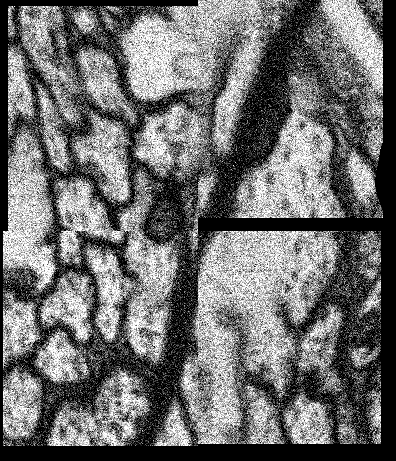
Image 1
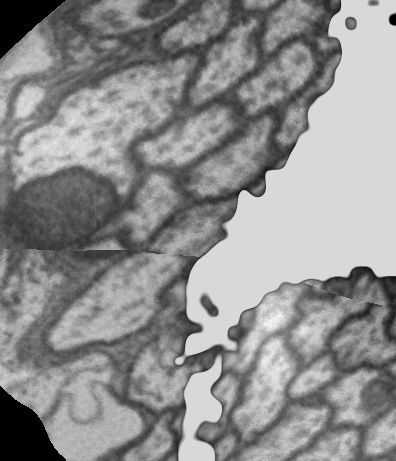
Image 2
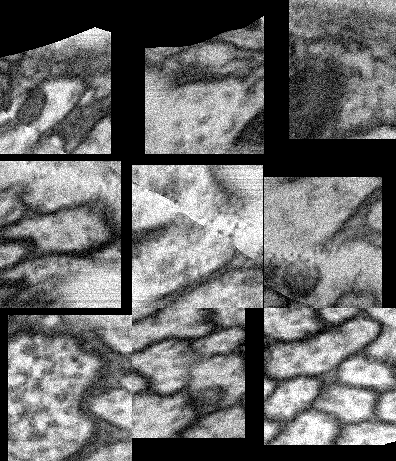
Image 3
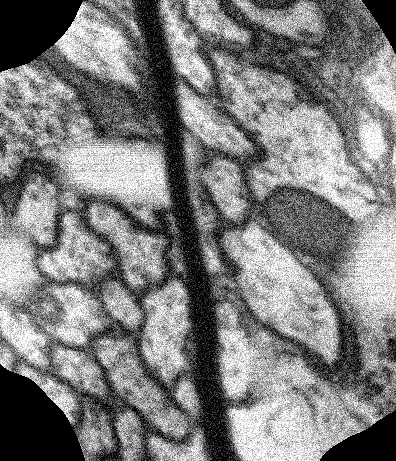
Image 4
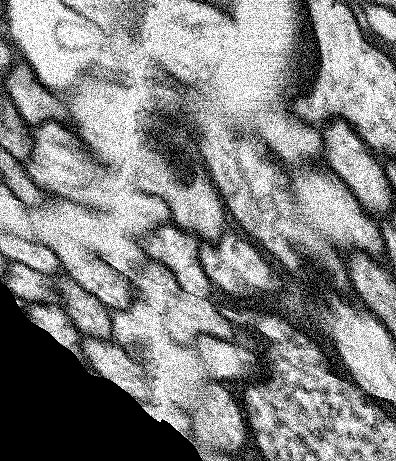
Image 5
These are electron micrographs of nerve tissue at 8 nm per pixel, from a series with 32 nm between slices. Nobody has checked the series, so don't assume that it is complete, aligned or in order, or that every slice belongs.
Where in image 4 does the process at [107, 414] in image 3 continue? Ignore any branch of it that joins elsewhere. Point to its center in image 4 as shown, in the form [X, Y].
[35, 217]

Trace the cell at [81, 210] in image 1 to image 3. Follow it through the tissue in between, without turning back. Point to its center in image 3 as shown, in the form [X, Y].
[270, 313]

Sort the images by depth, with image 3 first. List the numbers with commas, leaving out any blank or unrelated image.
3, 4, 5, 2, 1

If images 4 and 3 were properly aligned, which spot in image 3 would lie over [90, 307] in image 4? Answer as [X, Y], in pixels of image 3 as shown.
[222, 363]

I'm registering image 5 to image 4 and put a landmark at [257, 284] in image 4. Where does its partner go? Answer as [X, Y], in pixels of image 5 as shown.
[207, 78]

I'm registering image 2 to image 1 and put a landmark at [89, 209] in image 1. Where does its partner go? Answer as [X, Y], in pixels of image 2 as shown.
[250, 401]

